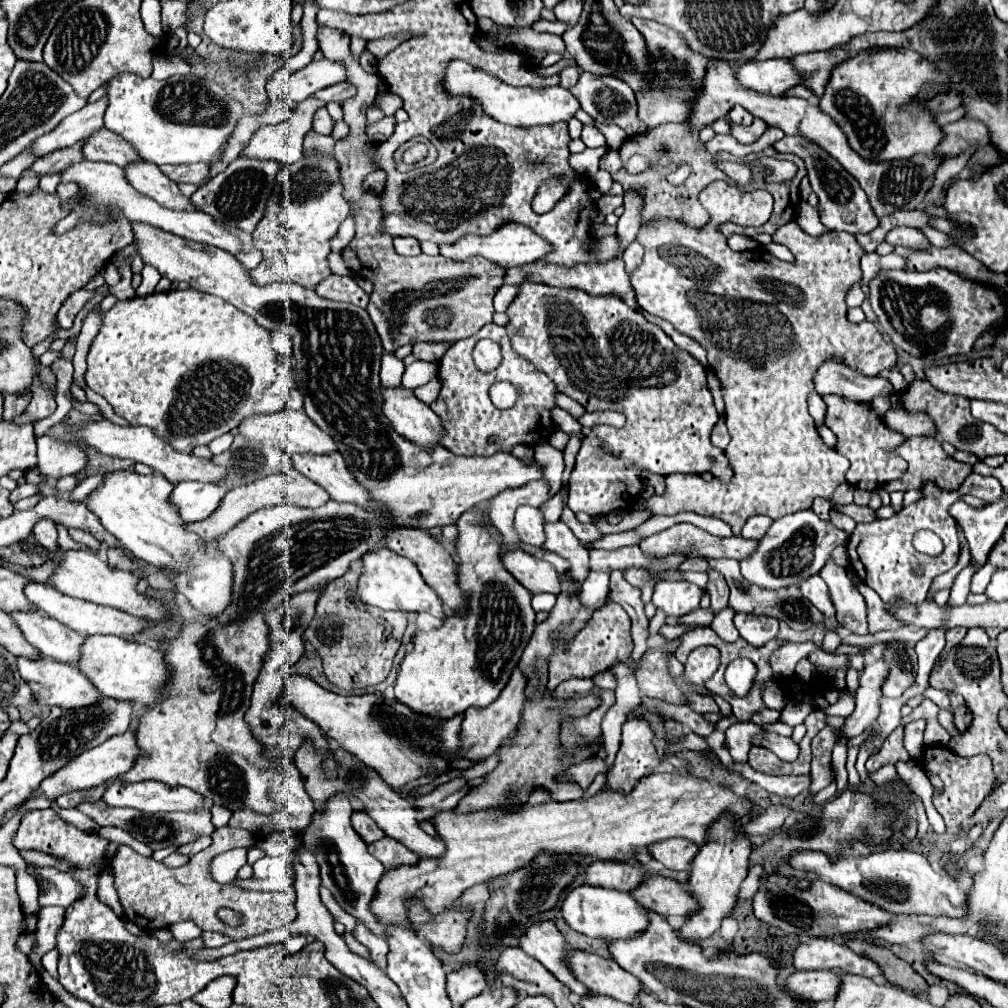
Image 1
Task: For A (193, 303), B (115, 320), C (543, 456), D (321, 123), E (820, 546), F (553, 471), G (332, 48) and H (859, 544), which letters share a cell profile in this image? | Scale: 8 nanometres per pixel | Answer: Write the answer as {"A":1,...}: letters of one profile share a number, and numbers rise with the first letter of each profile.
{"A":1,"B":1,"C":2,"D":3,"E":4,"F":2,"G":5,"H":6}

